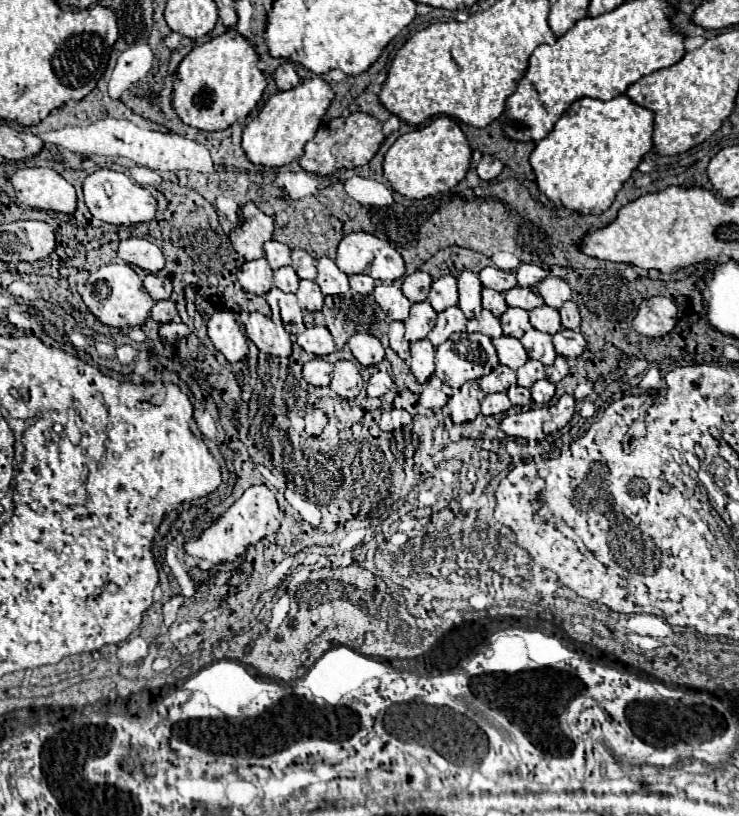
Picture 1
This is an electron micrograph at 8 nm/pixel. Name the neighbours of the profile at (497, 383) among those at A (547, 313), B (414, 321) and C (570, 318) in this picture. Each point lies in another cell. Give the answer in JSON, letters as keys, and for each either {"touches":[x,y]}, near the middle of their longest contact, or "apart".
{"A":"apart","B":"apart","C":"apart"}

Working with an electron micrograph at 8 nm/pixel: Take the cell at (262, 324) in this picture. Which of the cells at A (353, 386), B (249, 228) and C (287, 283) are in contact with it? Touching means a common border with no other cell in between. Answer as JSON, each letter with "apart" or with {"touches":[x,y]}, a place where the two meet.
{"A":"apart","B":"apart","C":"apart"}

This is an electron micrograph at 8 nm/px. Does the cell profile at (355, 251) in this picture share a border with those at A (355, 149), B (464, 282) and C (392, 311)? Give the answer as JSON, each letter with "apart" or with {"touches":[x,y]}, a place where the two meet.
{"A":"apart","B":"apart","C":{"touches":[386,281]}}

